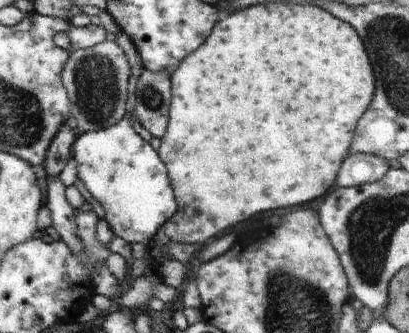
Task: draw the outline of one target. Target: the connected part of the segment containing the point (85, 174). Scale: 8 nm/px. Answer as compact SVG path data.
M118 32L115 41L125 54L129 67L129 93L125 115L111 127L94 132L77 134L72 147L72 158L76 161L78 179L83 181L87 191L105 209L104 219L109 223L115 236L128 244L148 245L156 237L159 228L179 209L179 204L171 191L171 183L165 165L153 147L143 141L133 129L133 109L135 109L135 89L144 68L142 59L127 34Z

